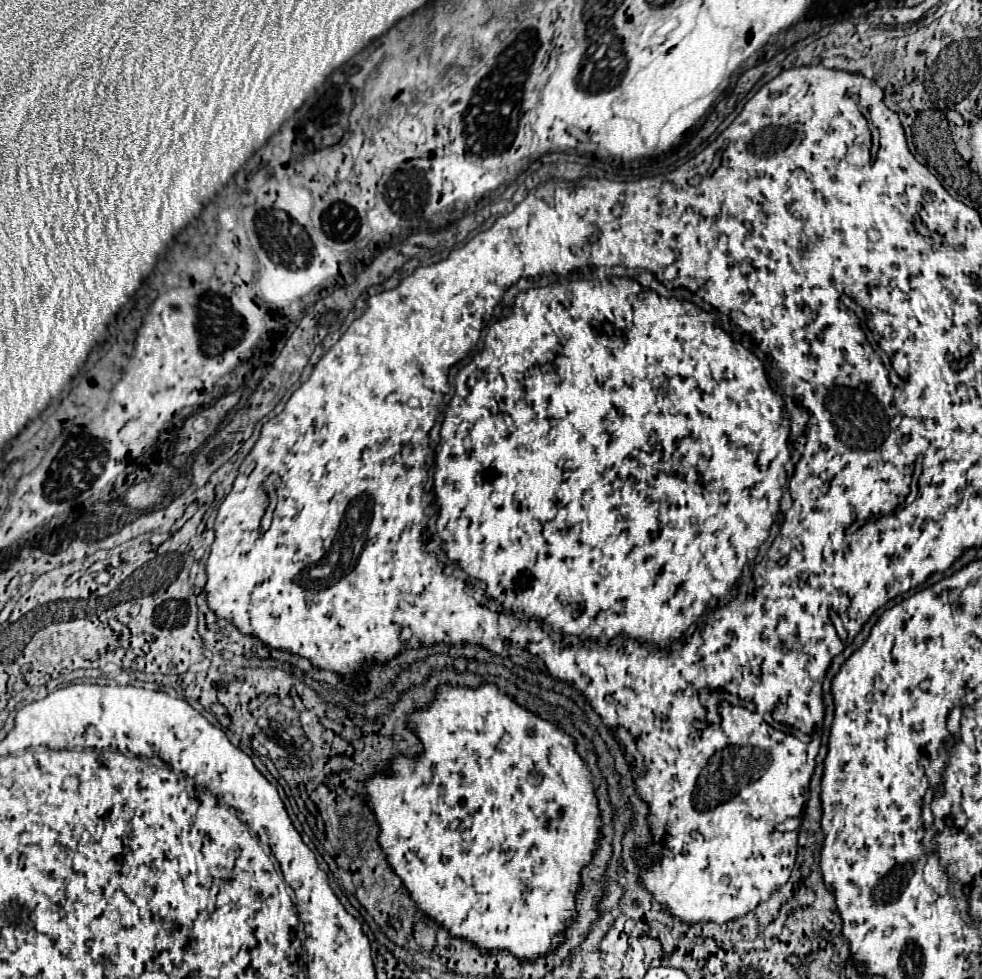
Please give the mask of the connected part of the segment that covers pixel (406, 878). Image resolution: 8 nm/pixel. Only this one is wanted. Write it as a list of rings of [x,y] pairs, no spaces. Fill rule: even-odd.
[[[486,682],[486,684],[480,684],[480,688],[440,684],[440,686],[436,688],[436,698],[434,698],[428,706],[418,708],[418,710],[414,710],[414,712],[408,714],[408,730],[420,740],[422,752],[420,752],[418,756],[408,756],[406,752],[396,754],[392,760],[386,762],[384,772],[372,774],[372,776],[368,776],[368,778],[364,780],[364,788],[366,788],[366,806],[372,810],[376,822],[378,822],[378,828],[380,828],[378,844],[380,844],[382,852],[386,854],[386,860],[388,860],[392,872],[402,880],[404,888],[408,890],[408,894],[410,894],[412,902],[416,904],[418,912],[422,912],[426,918],[434,920],[434,922],[440,924],[444,930],[448,930],[452,938],[462,938],[462,940],[474,944],[476,948],[480,948],[480,950],[484,950],[484,952],[494,952],[494,950],[498,950],[498,952],[510,952],[510,954],[512,954],[514,958],[518,958],[520,962],[534,962],[534,960],[540,958],[540,956],[548,956],[548,954],[556,952],[558,946],[566,942],[566,934],[564,934],[564,932],[566,932],[566,922],[568,922],[570,918],[574,918],[574,914],[576,914],[576,896],[580,894],[580,890],[582,890],[582,886],[584,886],[584,882],[582,882],[582,872],[584,872],[584,870],[588,868],[588,864],[592,862],[594,852],[600,848],[598,840],[602,838],[602,816],[600,816],[600,806],[598,806],[598,796],[596,796],[596,788],[598,788],[598,786],[594,784],[594,778],[592,778],[590,768],[586,766],[584,758],[576,752],[576,740],[574,740],[566,730],[562,730],[558,724],[552,724],[552,722],[544,720],[540,714],[536,714],[536,712],[532,712],[532,710],[520,706],[510,694],[506,694],[504,690],[500,690],[498,684],[488,684],[488,682]]]

